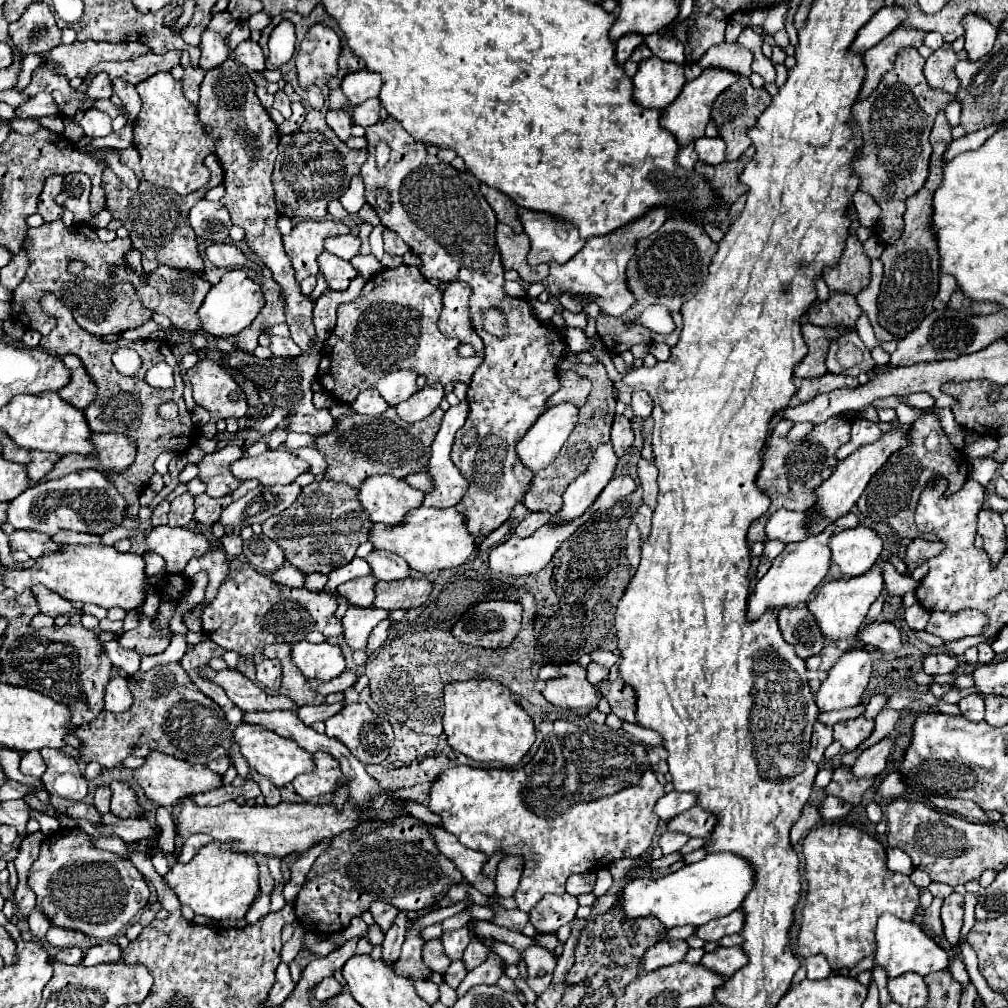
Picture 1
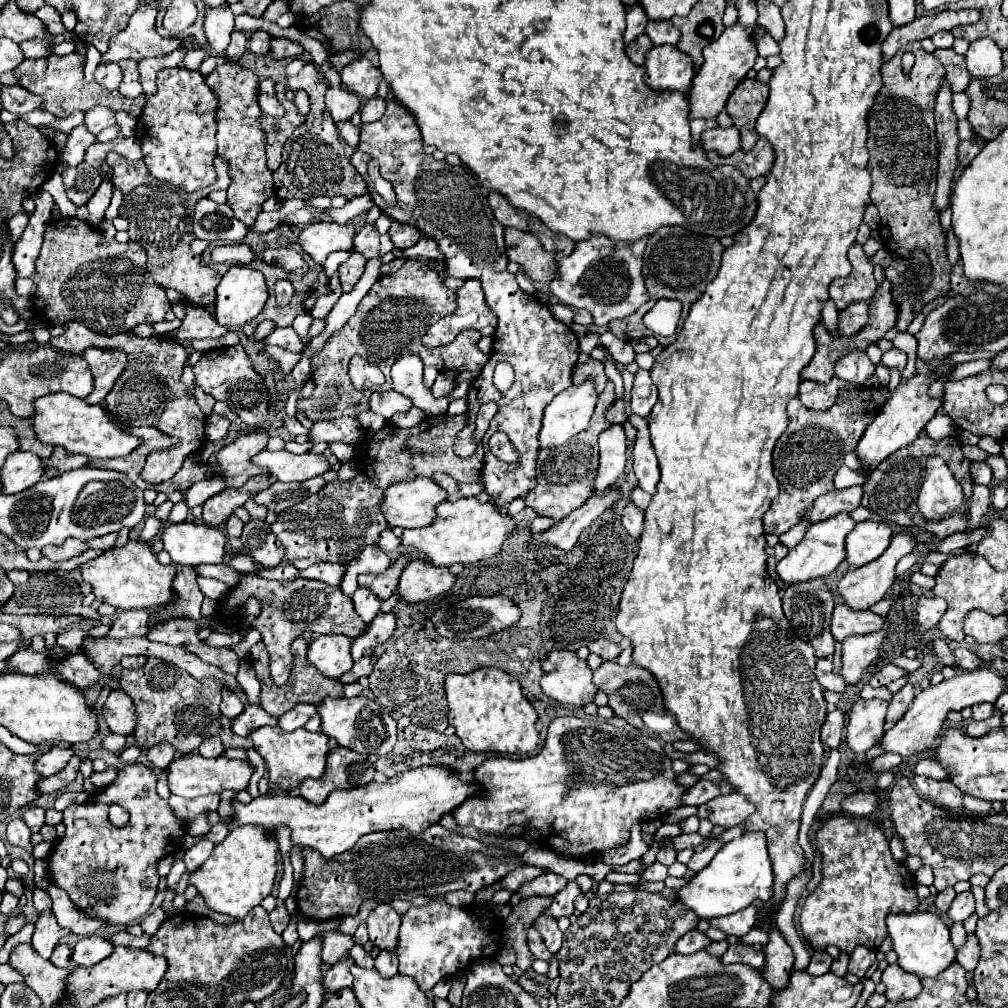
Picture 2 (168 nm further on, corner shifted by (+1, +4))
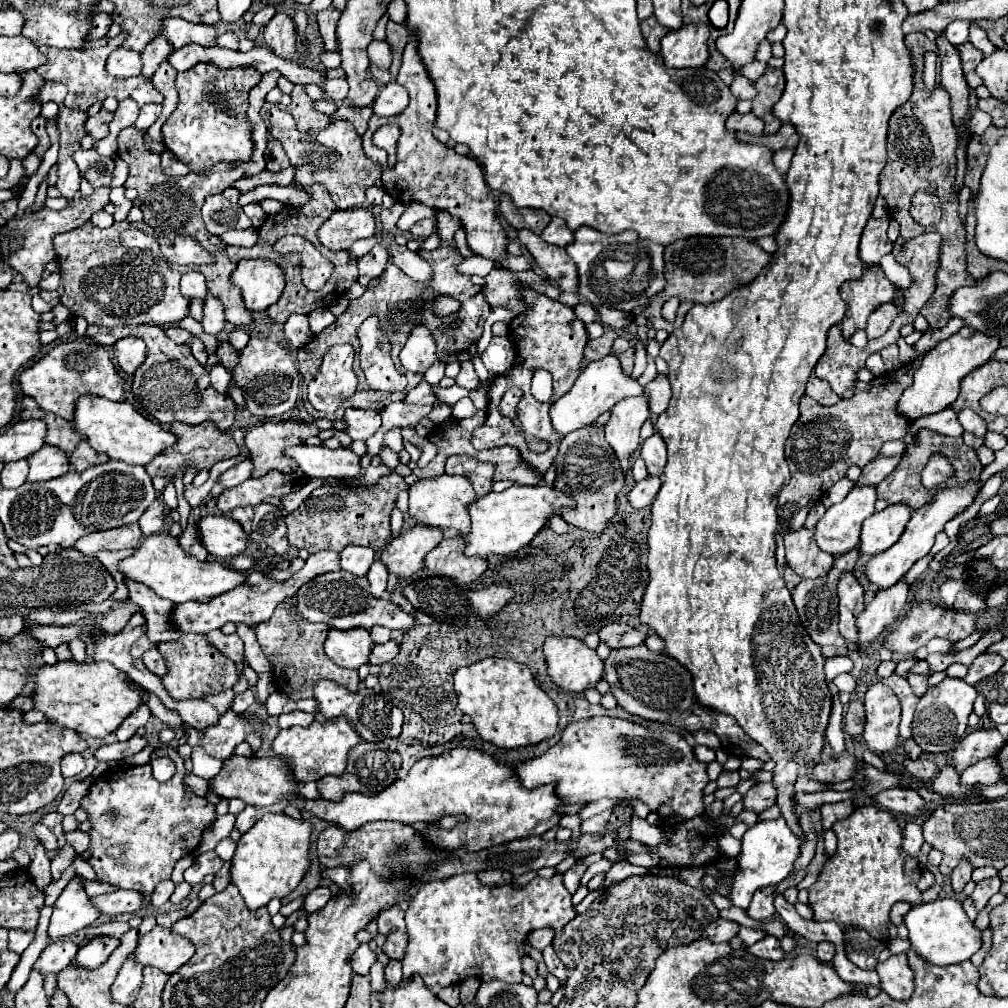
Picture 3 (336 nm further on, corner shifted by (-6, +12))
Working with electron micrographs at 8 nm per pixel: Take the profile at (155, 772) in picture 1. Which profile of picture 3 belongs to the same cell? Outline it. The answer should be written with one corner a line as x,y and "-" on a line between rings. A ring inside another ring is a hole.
229,756
223,762
221,772
209,780
207,784
209,792
215,792
221,798
241,798
245,804
253,806
271,806
279,800
287,800
289,796
297,796
295,780
289,776
287,764
281,762
281,758
245,758
245,756

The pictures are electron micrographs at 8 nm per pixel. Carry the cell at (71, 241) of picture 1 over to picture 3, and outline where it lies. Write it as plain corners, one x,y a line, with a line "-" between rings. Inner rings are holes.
85,222
83,226
61,232
53,236
53,246
57,260
61,264
61,284
57,288
61,304
65,304
73,316
83,316
89,324
97,326
129,326
129,324
171,324
187,316
189,300
179,294
179,278
177,270
167,268
167,260
155,256
149,250
133,250
121,244
121,232
129,228
129,222
115,222
111,228
97,228
93,222

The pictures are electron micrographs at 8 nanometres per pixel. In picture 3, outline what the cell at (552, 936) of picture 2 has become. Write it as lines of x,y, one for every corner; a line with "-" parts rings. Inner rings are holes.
457,874
445,880
421,884
405,912
409,944
403,958
403,980
407,980
407,976
419,974
433,994
445,986
459,984
467,976
477,976
481,980
499,978
505,982
521,982
521,956
528,954
537,962
543,961
542,951
531,950
525,944
527,934
535,928
551,928
555,934
559,934
565,924
577,916
571,894
563,888
561,880
561,874
557,874
551,880
533,878
523,888
511,888
509,884
497,888
483,886
475,874

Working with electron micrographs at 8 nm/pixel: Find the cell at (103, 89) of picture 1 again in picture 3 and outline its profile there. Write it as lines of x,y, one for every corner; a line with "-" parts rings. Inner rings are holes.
117,48
115,52
111,52
111,56
107,58
105,64
107,72
115,78
127,80
133,76
139,76
141,72
141,60
139,60
139,52
131,52
125,48

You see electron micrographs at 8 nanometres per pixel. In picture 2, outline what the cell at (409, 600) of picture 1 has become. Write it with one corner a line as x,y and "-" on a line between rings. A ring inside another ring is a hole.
412,560
398,582
398,594
406,602
424,602
428,598
448,592
456,582
450,568
428,564
426,560

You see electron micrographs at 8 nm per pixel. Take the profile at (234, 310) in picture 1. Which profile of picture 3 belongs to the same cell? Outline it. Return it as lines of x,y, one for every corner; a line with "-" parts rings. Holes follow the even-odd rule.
241,260
231,274
231,284
241,290
249,312
265,312
285,288
283,270
269,260

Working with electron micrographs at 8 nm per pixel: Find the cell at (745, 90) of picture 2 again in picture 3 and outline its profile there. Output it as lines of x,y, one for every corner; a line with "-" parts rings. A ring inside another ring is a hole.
767,68
753,86
757,90
757,96
753,98
753,114
765,122
765,134
775,134
781,122
771,116
771,106
779,100
777,90
779,94
783,92
783,72
777,68

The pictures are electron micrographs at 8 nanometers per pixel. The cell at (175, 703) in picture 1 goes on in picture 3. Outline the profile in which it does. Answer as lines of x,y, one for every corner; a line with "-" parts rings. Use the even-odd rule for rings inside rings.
185,634
175,642
161,642
157,650
163,654
167,664
167,674
161,676
161,680
173,700
203,700
205,696
221,694
233,688
239,680
237,666
231,664
231,660
223,658
223,654
217,648
207,644
203,634

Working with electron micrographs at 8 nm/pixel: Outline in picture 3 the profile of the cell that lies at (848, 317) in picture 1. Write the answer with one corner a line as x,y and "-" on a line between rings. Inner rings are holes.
887,302
887,304
881,304
879,308
875,308
867,320
867,326
865,326
865,332
867,332
867,338
877,338
881,336
889,324
893,322
893,318
897,316
897,308

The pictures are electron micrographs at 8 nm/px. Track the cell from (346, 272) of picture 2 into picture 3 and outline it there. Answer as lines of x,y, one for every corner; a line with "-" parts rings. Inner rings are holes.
375,244
373,250
365,256
361,256
357,260
357,268
359,268
359,284
367,286
367,282
375,276
381,276
383,270
385,270
385,264
389,262
389,256
387,256
387,248
385,244

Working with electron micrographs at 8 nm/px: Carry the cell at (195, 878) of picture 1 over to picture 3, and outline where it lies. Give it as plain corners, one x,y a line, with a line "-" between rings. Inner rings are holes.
263,814
253,828
249,828
237,842
237,850
231,858
231,884
239,888
249,910
267,906
273,898
287,896
307,872
307,848
309,848
311,824
309,820
295,820
285,814

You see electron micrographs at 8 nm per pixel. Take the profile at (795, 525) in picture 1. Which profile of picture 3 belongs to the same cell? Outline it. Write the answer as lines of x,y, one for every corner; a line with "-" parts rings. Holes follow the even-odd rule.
877,456
873,462
869,462
865,468
863,468
863,472
861,472
861,476
859,476
859,480
855,482
857,486
877,486
893,468
895,468
895,464
899,464
899,460
901,460
901,456
897,456
897,458
883,458
883,456

